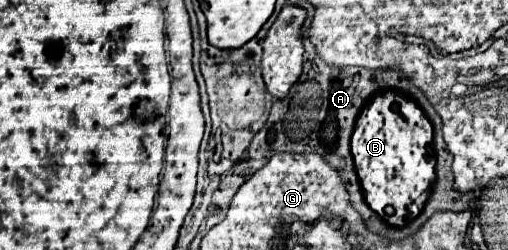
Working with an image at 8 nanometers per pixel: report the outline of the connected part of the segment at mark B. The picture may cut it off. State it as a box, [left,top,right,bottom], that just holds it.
[352,91,436,227]

